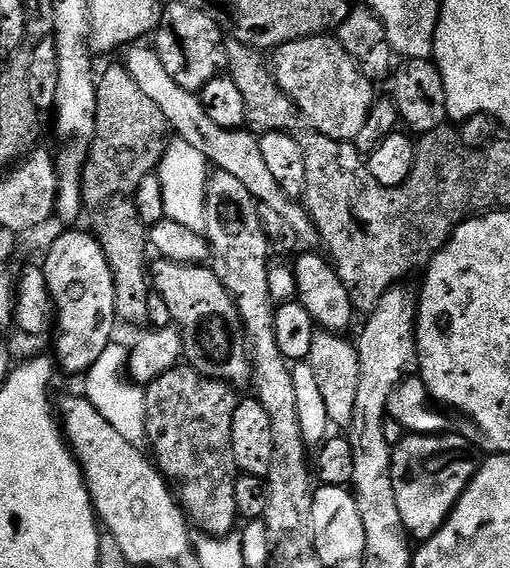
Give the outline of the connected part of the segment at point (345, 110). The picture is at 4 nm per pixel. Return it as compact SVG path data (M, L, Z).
M329 35L288 41L271 53L273 80L288 95L296 112L304 120L306 117L316 132L342 143L352 143L357 138L375 100L372 83L356 68L360 69Z

